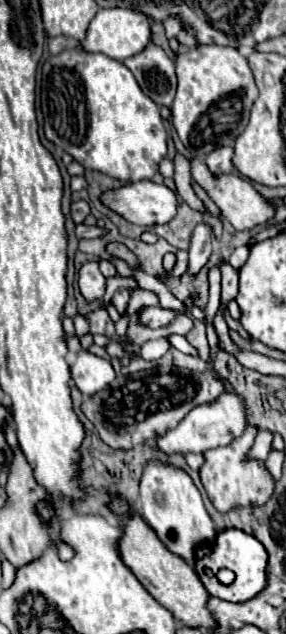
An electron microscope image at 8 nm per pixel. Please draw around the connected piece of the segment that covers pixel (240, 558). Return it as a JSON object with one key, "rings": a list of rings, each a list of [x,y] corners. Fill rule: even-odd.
{"rings":[[[227,529],[217,535],[217,543],[213,549],[199,547],[197,575],[203,581],[209,595],[219,597],[223,601],[231,601],[231,603],[245,603],[245,601],[257,597],[267,587],[267,563],[269,563],[267,559],[269,557],[267,557],[263,543],[259,543],[253,535],[247,535],[239,529]],[[223,567],[235,571],[235,581],[231,585],[221,585],[215,577],[215,573]]]}

